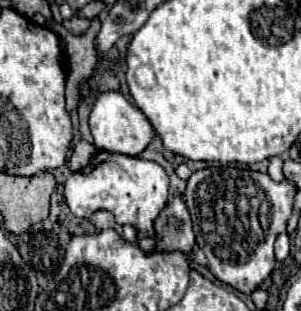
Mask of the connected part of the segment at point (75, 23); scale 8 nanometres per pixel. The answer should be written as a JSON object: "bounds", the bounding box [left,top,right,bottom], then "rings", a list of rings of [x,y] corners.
{"bounds":[63,16,89,36],"rings":[[[73,16],[71,20],[65,20],[65,22],[63,22],[63,26],[65,26],[73,36],[79,36],[79,34],[83,34],[83,32],[89,28],[89,20]]]}

